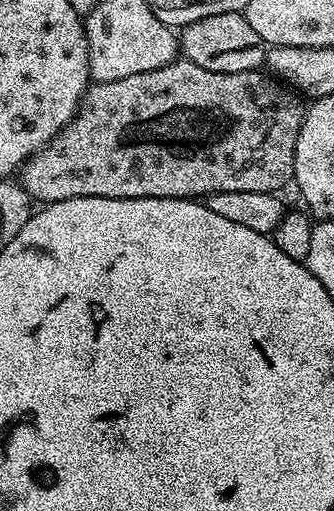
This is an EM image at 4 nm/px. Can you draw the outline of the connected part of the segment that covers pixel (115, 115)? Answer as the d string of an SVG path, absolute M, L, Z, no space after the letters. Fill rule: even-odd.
M175 58L168 66L160 66L156 70L144 70L144 74L128 74L128 78L116 78L112 82L91 83L78 103L78 113L74 115L51 138L35 156L30 157L20 169L22 189L31 201L43 205L55 204L68 198L116 198L117 200L139 200L140 198L156 198L157 200L188 200L205 198L220 190L260 190L261 192L281 193L281 188L294 179L294 151L296 138L302 129L304 104L285 83L262 70L253 72L217 72L204 70L204 66L196 66L196 62L185 58Z

